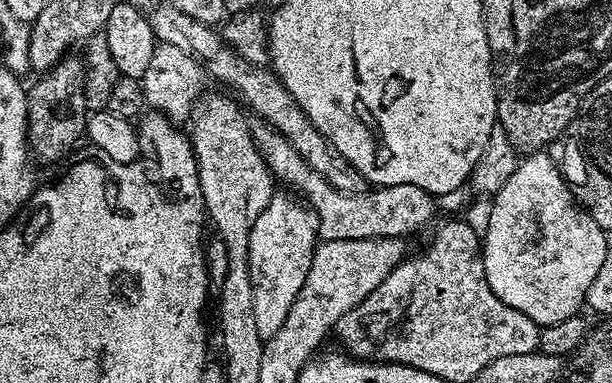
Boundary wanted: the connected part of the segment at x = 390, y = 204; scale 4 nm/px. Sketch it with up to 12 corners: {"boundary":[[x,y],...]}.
{"boundary":[[267,124],[265,165],[315,213],[322,241],[408,237],[433,216],[419,186],[340,192]]}

